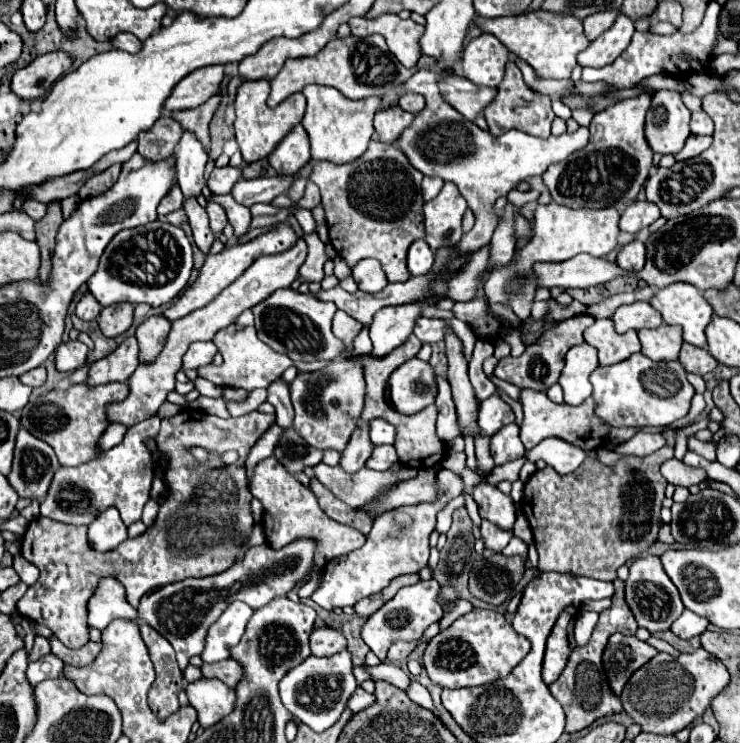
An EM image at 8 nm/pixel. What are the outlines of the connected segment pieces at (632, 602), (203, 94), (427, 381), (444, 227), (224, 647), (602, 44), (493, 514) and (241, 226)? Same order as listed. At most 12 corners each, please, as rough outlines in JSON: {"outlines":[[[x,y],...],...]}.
{"outlines":[[[660,557],[630,565],[626,603],[638,625],[670,629],[684,611]],[[222,65],[192,71],[164,101],[164,111],[194,109],[220,89]],[[416,357],[390,375],[394,409],[414,415],[438,393],[434,369]],[[454,183],[424,203],[432,251],[462,239],[468,205]],[[233,601],[210,625],[204,663],[230,657],[252,607]],[[620,17],[584,51],[580,67],[606,67],[634,35],[630,17]],[[496,485],[474,487],[482,519],[502,529],[516,521],[512,497]],[[230,195],[210,197],[226,209],[234,237],[250,229],[250,209],[238,205]]]}

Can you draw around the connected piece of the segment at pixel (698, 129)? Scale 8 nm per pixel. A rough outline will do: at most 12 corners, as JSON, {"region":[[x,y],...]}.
{"region":[[704,111],[692,113],[694,135],[712,135],[714,123]]}

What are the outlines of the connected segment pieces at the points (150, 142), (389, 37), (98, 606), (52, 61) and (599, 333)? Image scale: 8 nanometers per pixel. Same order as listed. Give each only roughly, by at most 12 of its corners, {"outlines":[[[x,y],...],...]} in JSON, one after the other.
{"outlines":[[[168,115],[140,133],[138,153],[160,161],[174,153],[184,129]],[[398,15],[352,17],[352,35],[380,33],[404,67],[420,58],[425,27]],[[104,579],[88,603],[88,625],[102,631],[120,617],[138,621],[124,587]],[[64,51],[44,53],[12,77],[12,91],[38,99],[72,67]],[[596,319],[584,341],[598,349],[600,367],[640,351],[636,331],[620,335]]]}

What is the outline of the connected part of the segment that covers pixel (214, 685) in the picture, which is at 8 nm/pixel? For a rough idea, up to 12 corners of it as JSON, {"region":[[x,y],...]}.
{"region":[[218,679],[186,687],[200,727],[232,713],[234,689]]}

